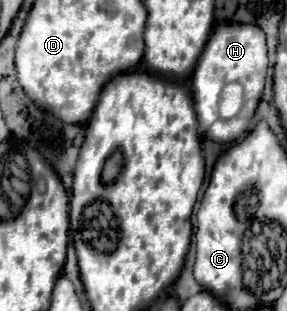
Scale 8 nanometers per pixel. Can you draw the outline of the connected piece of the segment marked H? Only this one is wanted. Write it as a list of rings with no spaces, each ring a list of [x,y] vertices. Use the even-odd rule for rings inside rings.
[[[224,23],[224,25],[215,26],[214,33],[210,35],[204,47],[204,53],[200,55],[194,75],[192,75],[192,97],[196,105],[200,133],[204,137],[218,143],[228,143],[228,141],[238,139],[246,131],[248,121],[254,115],[254,109],[262,97],[266,69],[268,69],[266,37],[258,25]],[[230,83],[238,83],[242,87],[242,107],[234,117],[224,119],[220,115],[222,91]]]

